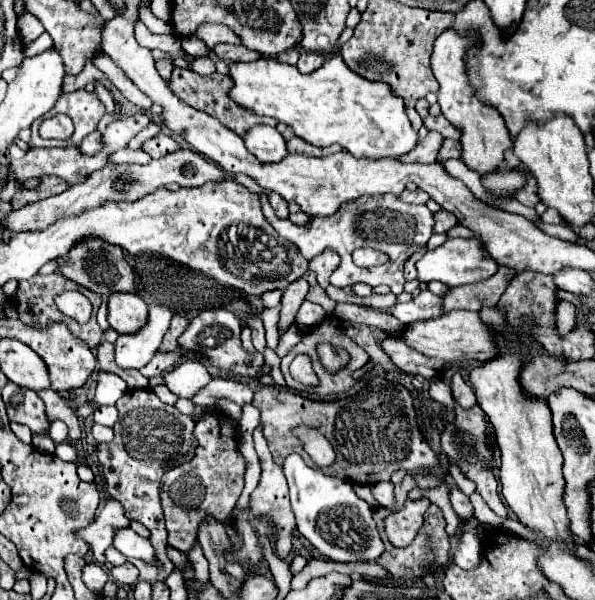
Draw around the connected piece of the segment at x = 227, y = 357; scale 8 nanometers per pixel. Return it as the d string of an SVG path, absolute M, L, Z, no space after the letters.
M226 309L202 311L198 317L192 319L188 329L180 335L178 343L184 349L194 349L194 351L204 353L206 357L210 357L214 361L216 367L232 371L232 373L242 375L242 377L256 377L258 371L260 371L260 365L264 363L263 355L257 351L252 357L252 363L248 363L250 357L246 355L246 351L242 351L242 345L240 345L240 319Z

